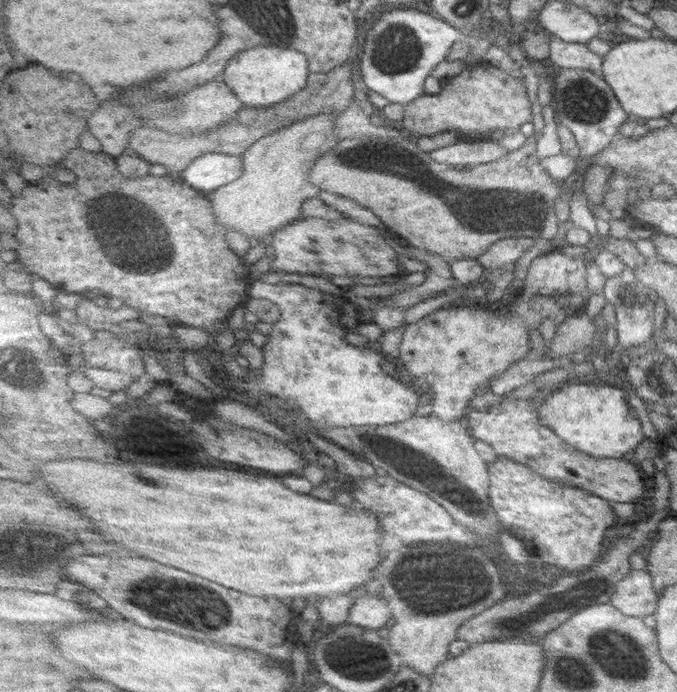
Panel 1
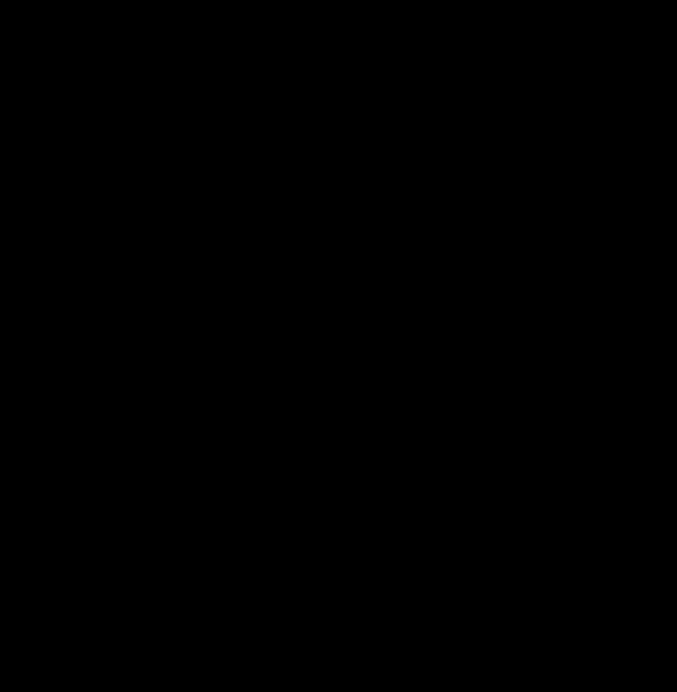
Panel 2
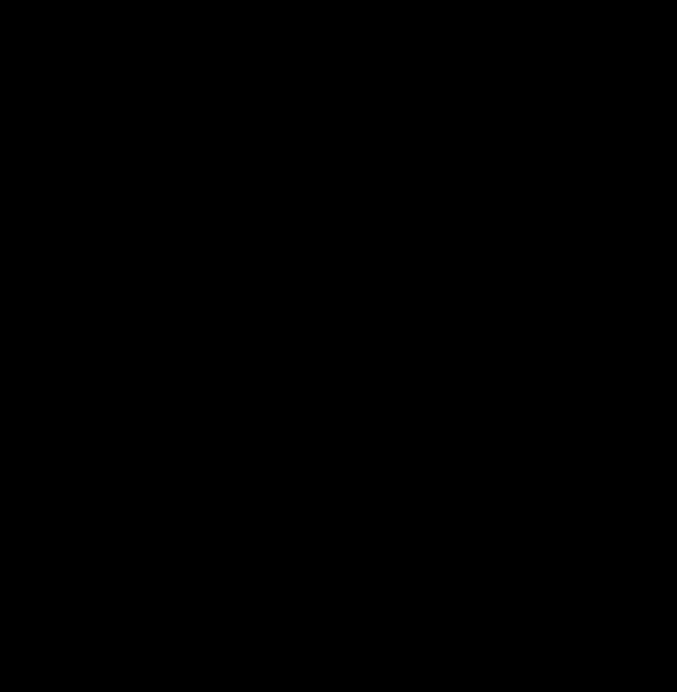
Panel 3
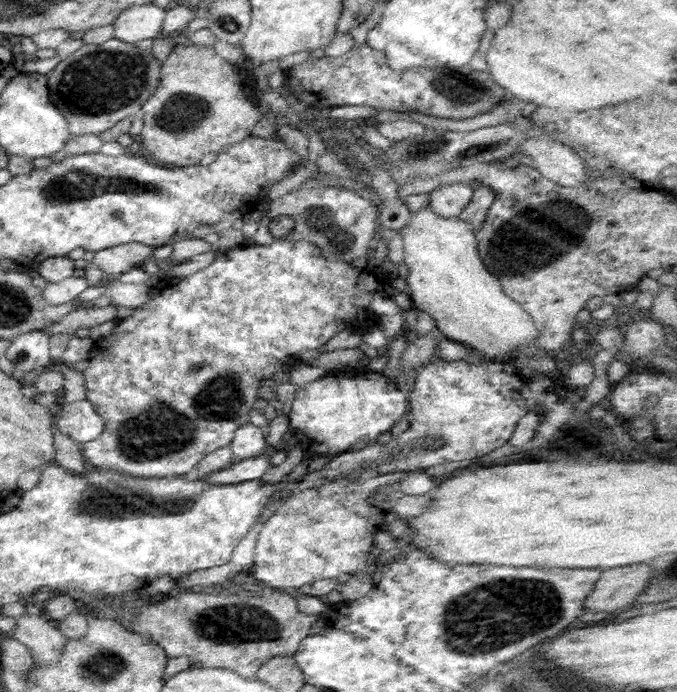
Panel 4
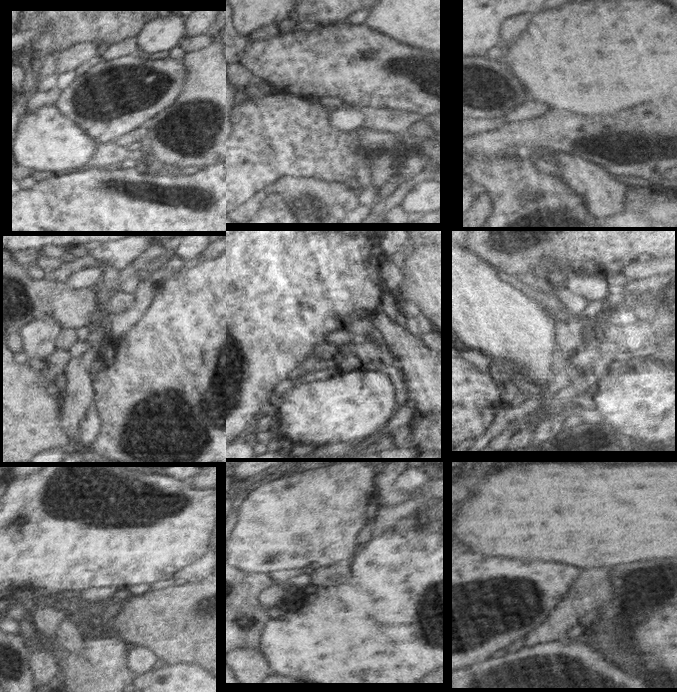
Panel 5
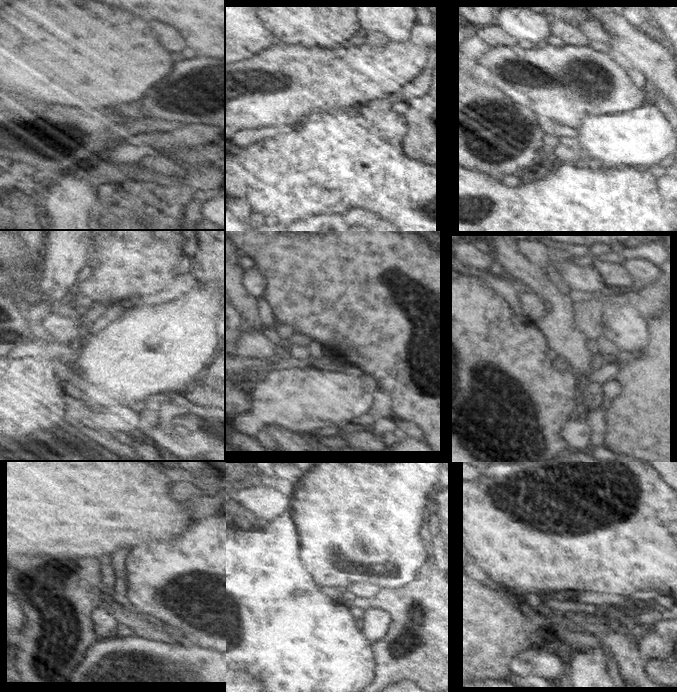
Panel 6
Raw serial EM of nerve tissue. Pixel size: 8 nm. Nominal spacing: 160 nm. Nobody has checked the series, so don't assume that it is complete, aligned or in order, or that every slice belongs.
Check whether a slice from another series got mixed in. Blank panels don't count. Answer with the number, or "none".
none

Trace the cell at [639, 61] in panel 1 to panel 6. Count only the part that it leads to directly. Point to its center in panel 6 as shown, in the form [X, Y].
[644, 136]

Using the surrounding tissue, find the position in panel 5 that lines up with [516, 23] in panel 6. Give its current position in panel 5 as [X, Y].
[174, 29]

